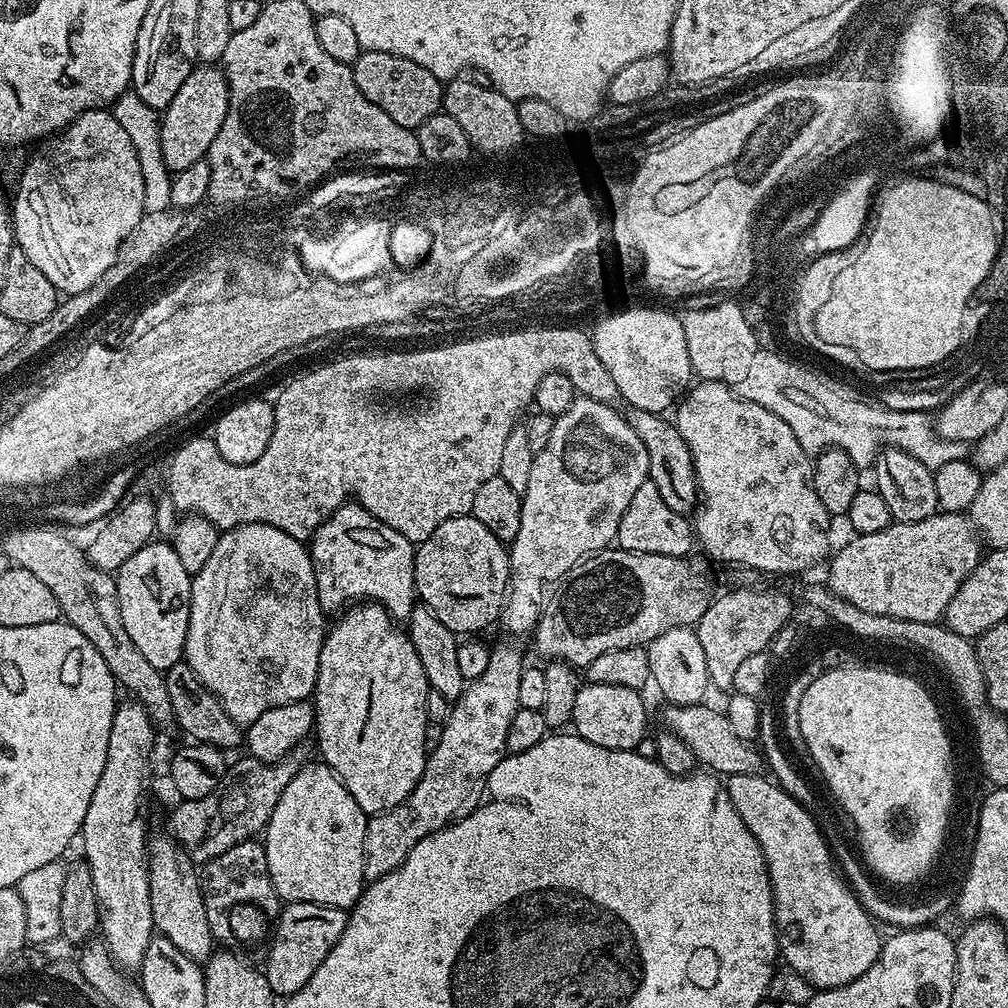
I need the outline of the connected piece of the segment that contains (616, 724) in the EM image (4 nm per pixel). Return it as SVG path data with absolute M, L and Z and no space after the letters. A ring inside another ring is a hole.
M585 683L578 690L578 699L574 701L571 727L575 735L606 750L630 752L639 749L639 744L644 740L644 731L648 728L648 712L640 696L643 695L637 689L626 686Z

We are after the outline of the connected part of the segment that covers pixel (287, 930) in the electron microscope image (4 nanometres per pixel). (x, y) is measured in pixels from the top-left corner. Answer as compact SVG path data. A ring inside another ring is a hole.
M314 902L285 903L280 909L280 917L275 922L271 933L272 949L268 952L268 965L262 971L266 982L270 982L270 990L277 998L293 996L310 978L314 978L314 970L322 966L322 962L330 950L342 938L348 925L349 913L342 908L331 908Z

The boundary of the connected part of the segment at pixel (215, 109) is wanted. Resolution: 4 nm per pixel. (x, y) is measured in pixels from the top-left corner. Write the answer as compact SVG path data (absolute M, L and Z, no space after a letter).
M206 63L193 67L186 82L182 82L182 86L178 86L178 90L174 94L174 102L170 102L170 106L163 109L160 116L160 146L166 167L173 173L178 173L199 160L205 159L210 150L210 142L214 142L214 138L218 138L218 130L222 130L222 122L226 122L227 109L228 79L224 76L223 67Z

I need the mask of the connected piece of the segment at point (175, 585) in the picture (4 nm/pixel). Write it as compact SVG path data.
M150 542L138 550L138 554L130 554L126 562L122 562L119 572L115 573L116 597L122 614L122 626L126 626L126 634L130 634L134 646L159 672L167 672L184 660L186 646L186 630L190 626L190 594L192 593L192 576L182 566L181 559L171 543Z

